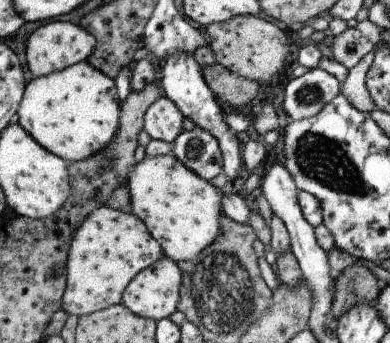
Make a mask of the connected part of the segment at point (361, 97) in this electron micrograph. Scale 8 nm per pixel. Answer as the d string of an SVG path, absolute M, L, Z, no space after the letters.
M369 51L358 63L347 71L347 76L341 83L341 94L349 100L352 107L362 113L370 113L374 108L374 102L369 96L365 86L365 75L370 67L373 51Z

